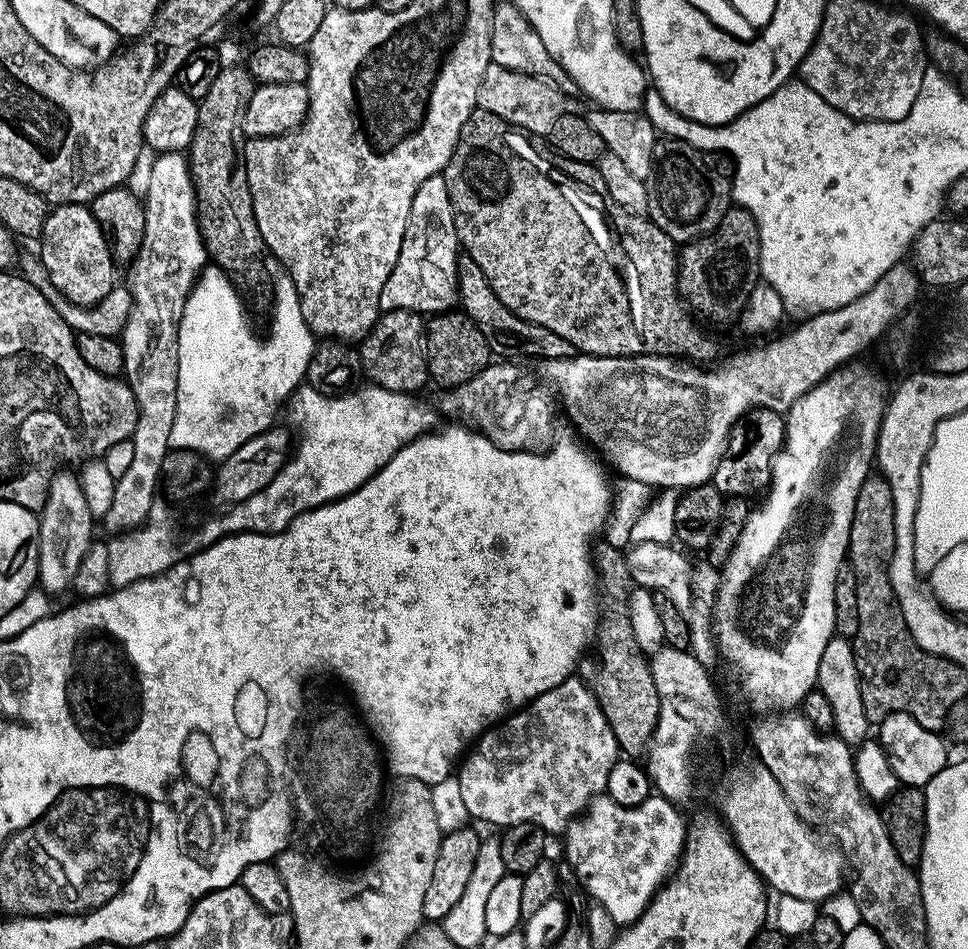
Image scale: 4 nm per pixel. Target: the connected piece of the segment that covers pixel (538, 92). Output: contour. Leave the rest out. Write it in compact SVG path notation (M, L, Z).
M491 63L486 74L482 74L476 103L479 111L498 114L498 118L502 118L513 128L525 128L534 134L547 137L554 130L554 122L558 122L558 118L566 111L564 100L565 93L555 83Z

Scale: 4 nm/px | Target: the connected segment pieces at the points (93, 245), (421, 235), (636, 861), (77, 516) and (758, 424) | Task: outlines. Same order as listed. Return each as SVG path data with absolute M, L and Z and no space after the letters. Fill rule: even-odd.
M57 204L49 211L38 237L40 258L50 282L69 302L93 307L110 294L117 283L117 265L108 249L108 238L87 204Z
M443 175L431 176L414 194L402 250L394 270L390 270L390 278L386 278L386 286L382 286L380 307L384 312L396 312L399 308L421 314L449 311L458 300L457 271L458 241L450 194Z
M601 794L588 803L579 819L569 824L568 831L563 833L564 856L568 859L565 861L572 870L575 883L595 903L601 904L618 926L635 923L647 910L657 890L671 877L676 865L680 863L686 835L686 820L680 817L680 812L677 805L671 804L659 794L648 795L641 804L633 808L622 806L614 802L614 798Z
M60 470L53 475L48 487L48 497L38 513L40 521L40 561L38 584L45 593L64 592L73 587L78 566L86 558L86 550L94 543L90 506L86 506L86 494L82 494L79 475L75 471Z
M754 408L728 437L728 447L712 475L711 484L725 498L752 498L755 492L763 493L772 483L772 461L784 446L786 420L781 413L769 408Z

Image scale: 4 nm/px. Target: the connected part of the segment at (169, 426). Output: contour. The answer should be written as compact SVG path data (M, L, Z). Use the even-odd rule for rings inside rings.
M161 152L155 157L152 169L148 172L148 197L143 197L144 233L140 247L132 258L126 284L132 292L132 309L124 324L122 343L124 346L123 379L132 387L134 398L138 402L138 426L134 426L132 445L134 458L126 474L116 477L114 498L102 518L102 524L119 534L140 527L148 519L153 504L158 500L158 489L161 487L160 471L162 458L172 448L170 430L174 430L174 414L178 406L178 330L180 319L192 287L200 277L201 268L209 263L210 257L204 239L200 233L200 223L196 217L196 187L192 185L190 160L184 152Z

